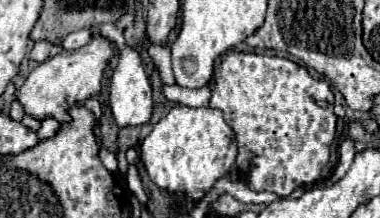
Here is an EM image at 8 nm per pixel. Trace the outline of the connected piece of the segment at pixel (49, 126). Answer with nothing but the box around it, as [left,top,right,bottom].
[38,119,60,141]

